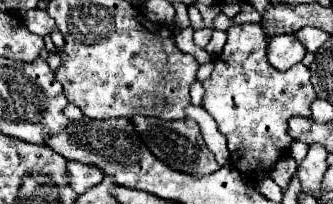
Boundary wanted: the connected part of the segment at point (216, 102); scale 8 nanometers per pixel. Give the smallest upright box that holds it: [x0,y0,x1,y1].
[203,24,317,182]

